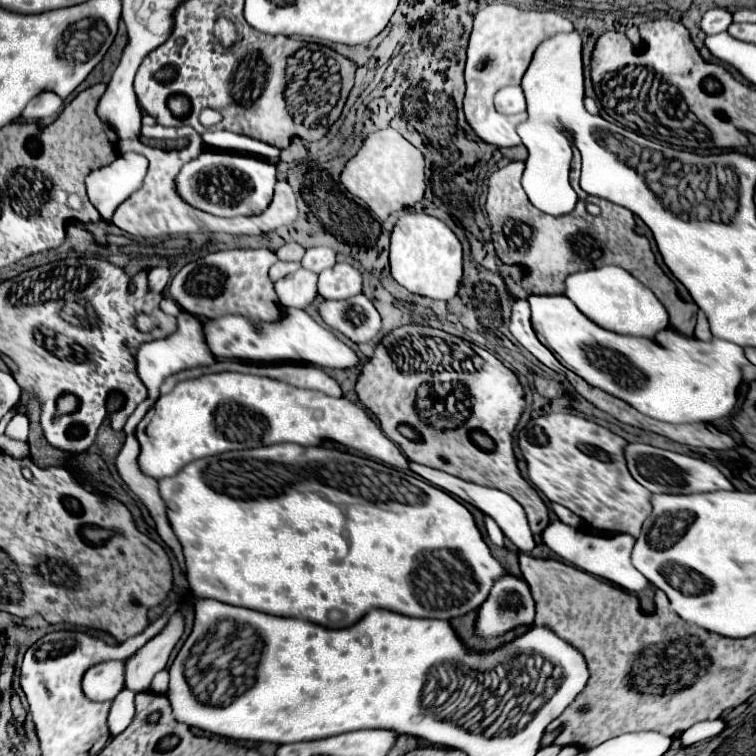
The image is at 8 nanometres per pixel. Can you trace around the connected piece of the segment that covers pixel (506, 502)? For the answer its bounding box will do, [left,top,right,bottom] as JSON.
[409,461,536,552]

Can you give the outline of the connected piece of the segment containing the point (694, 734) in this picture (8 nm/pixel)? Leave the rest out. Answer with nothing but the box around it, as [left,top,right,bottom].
[687,719,725,746]

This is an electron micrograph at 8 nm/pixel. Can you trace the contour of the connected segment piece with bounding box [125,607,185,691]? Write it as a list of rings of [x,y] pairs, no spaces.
[[[179,607],[163,627],[159,635],[149,639],[139,651],[125,659],[125,689],[145,691],[151,685],[155,673],[167,667],[169,655],[183,635],[185,607]]]

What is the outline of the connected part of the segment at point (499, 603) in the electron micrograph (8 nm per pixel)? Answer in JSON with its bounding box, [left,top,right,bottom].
[473,577,535,641]

